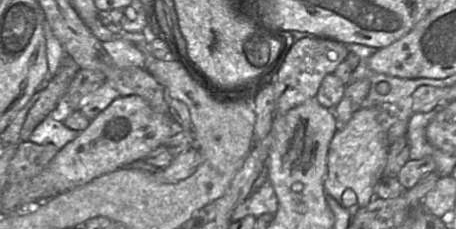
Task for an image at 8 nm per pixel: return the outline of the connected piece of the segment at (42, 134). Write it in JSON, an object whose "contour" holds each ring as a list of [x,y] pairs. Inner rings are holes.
{"contour":[[[55,109],[34,129],[28,141],[37,145],[52,144],[61,150],[80,134],[64,125],[66,116],[67,111]]]}

